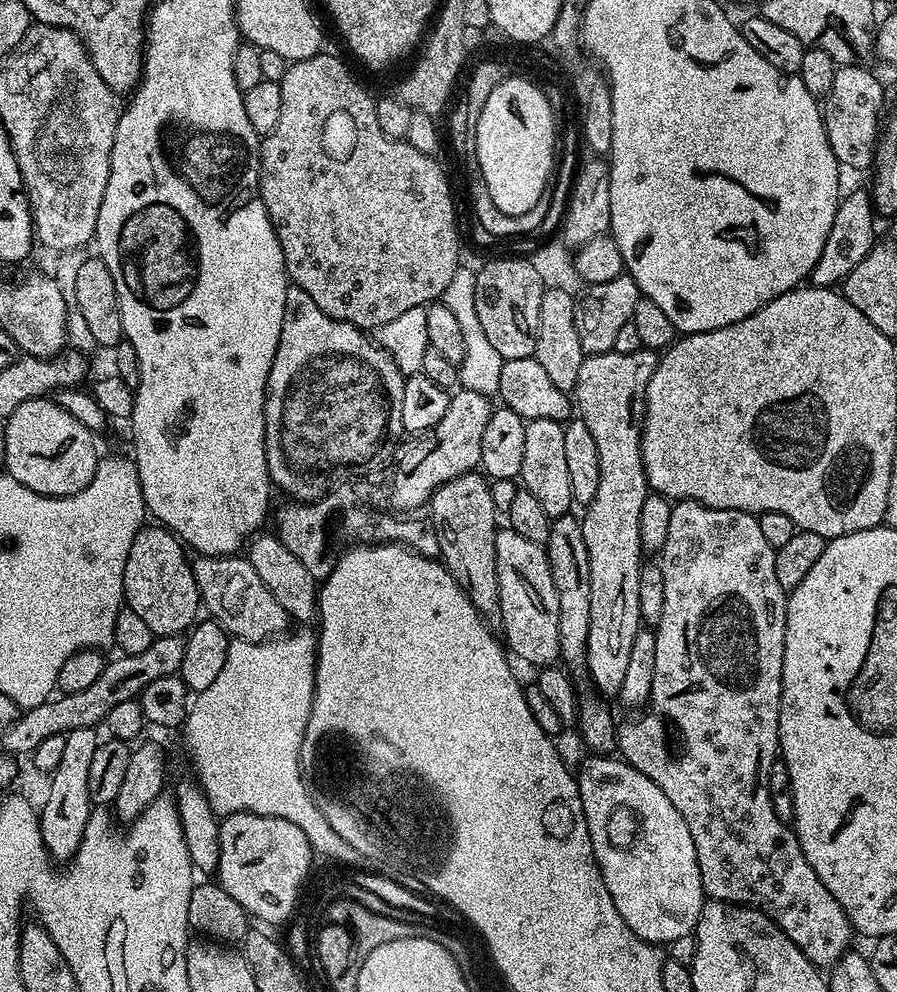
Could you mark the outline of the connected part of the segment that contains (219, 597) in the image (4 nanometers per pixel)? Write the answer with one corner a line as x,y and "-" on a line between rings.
197,555
191,565
194,582
198,586
206,612
208,608
207,615
221,624
229,637
262,644
289,631
288,611
280,605
278,598
274,598
274,594
270,594
266,582
258,578
254,566
250,566
243,555

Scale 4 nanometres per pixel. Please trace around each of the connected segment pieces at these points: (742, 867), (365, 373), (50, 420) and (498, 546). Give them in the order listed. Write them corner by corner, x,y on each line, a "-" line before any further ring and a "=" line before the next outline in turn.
681,500
673,503
670,514
670,534
666,534
666,542
658,563
662,570
662,578
666,578
666,606
660,619
655,625
656,649
654,650
654,686
650,690
650,698
645,714
641,720
628,720
618,728
618,752
623,759
634,766
670,802
674,802
674,810
682,814
686,826
690,826
690,838
694,838
694,850
698,858
698,870
702,878
704,894
708,900
723,900
726,904
742,904
746,908
757,908
765,912
810,958
810,962
821,970
831,969
843,958
844,954
853,947
852,936
854,929
846,910
838,906
838,898
822,886
822,878
814,874
810,862
806,862
806,854
802,854
802,846
798,842
795,831
789,825
783,824
772,805
772,792
764,783
773,775
772,763
777,763
780,750
780,735
778,722
780,721
780,699
782,698
782,658
784,657
784,643
786,642
786,610
788,597
786,590
778,586
776,573
776,549
766,542
762,535
762,526
753,513
739,512
738,510
718,510
707,508
693,500
=
295,286
289,287
286,310
282,318
282,334
278,338
278,350
274,354
274,362
270,366
270,374
266,382
266,394
264,395
264,449
266,450
266,462
268,463
268,476
277,489
280,487
288,495
285,497
295,498
300,502
315,501
318,496
316,475
319,472
324,474
329,470
335,470
338,461
365,456
365,454
377,451
381,447
380,439
384,436
388,420
388,400
398,402
402,398
406,376
405,373
398,370
394,358
385,348
381,348
369,337
368,341
364,336
367,335
361,329
355,328
354,325
322,314
322,310
318,310
318,306
314,306
314,302
310,302
310,294
306,294
306,290
=
37,398
27,400
10,414
3,425
6,430
6,462
3,467
7,475
13,476
22,486
34,490
43,496
73,496
82,491
94,478
98,459
94,433
68,413
63,403
52,401
52,398
=
504,526
496,533
494,554
498,594
501,596
502,636
505,636
507,651
517,661
525,660
539,666
555,665
560,660
558,590
554,590
547,551
541,545
522,538
522,534
513,528

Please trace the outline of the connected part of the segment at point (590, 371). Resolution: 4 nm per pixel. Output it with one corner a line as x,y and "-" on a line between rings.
643,346
634,354
610,351
585,356
574,389
574,408
578,419
586,422
594,443
598,445
598,490
583,509
580,525
582,538
586,538
586,554
590,557
590,636
586,676
592,679
593,686
597,688
593,689
604,698
615,697
619,693
622,678
626,678
630,646
634,646
634,638
642,628
638,610
638,574
642,563
638,517
642,515
642,502
646,502
650,489
642,462
640,430
644,423
646,386
654,374
657,359
655,351

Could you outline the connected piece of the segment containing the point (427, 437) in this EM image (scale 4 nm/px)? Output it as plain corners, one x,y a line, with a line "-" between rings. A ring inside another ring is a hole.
472,386
464,387
468,388
461,387
451,393
446,414
442,414
442,422
435,424
431,432
413,439
416,441
403,449
403,463
400,464
399,473
392,478
401,486
412,484
412,494
403,497
403,502
409,507
419,504
424,497
431,499
444,483
471,473
479,465
482,458
482,430
486,430
486,422
490,422
494,404
487,400
489,397
483,391

